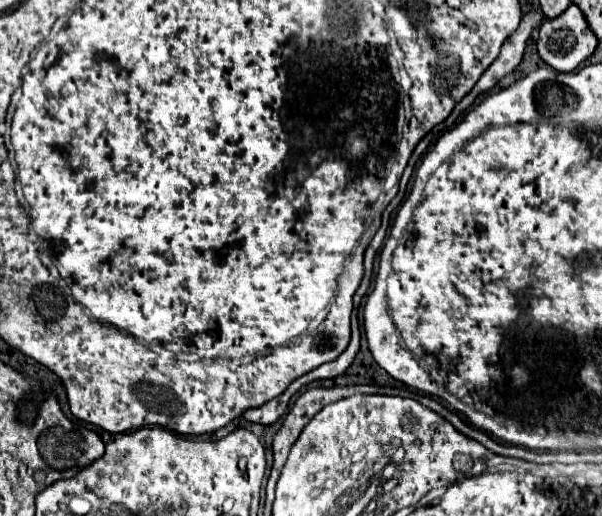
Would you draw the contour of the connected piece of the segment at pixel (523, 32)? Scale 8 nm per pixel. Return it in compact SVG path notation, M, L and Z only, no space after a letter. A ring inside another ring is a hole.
M529 11L529 13L523 17L523 21L521 21L521 25L517 27L517 31L503 43L503 49L501 49L499 57L497 57L497 59L491 63L491 67L483 73L483 77L481 77L481 79L477 81L477 85L473 87L473 91L453 109L453 113L451 113L449 119L447 119L447 125L453 125L455 119L457 119L459 115L463 115L465 109L469 109L481 93L489 91L493 85L497 85L499 79L503 79L507 73L511 73L511 71L521 63L521 57L523 57L523 51L525 51L525 41L527 41L527 37L531 35L531 31L541 23L541 19L543 19L543 13L541 13L541 11Z

